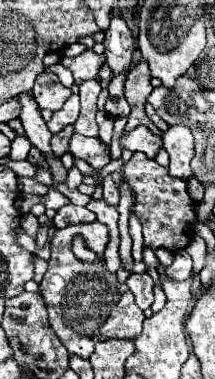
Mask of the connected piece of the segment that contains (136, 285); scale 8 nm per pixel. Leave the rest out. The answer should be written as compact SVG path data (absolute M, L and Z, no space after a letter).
M132 273L128 279L126 279L126 285L128 289L134 293L136 297L136 305L140 309L148 309L154 301L154 295L152 295L152 289L154 289L154 281L148 273Z

